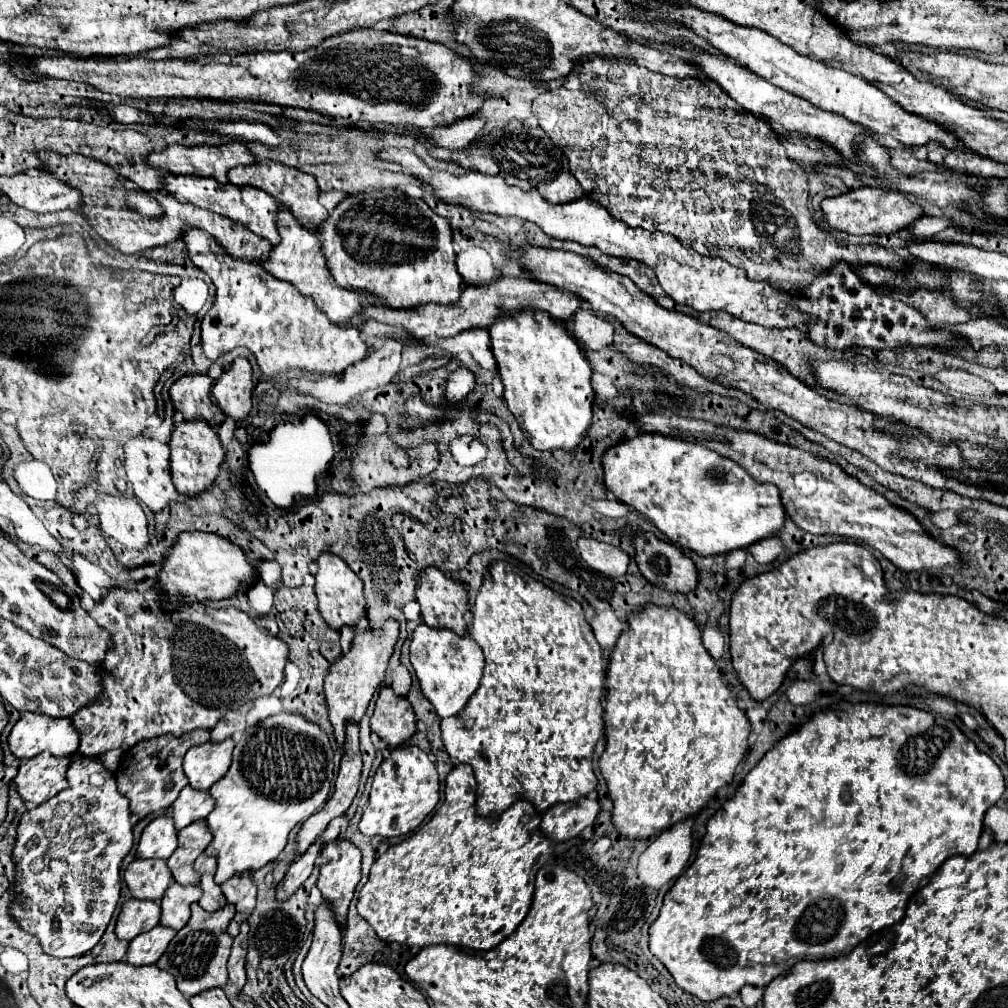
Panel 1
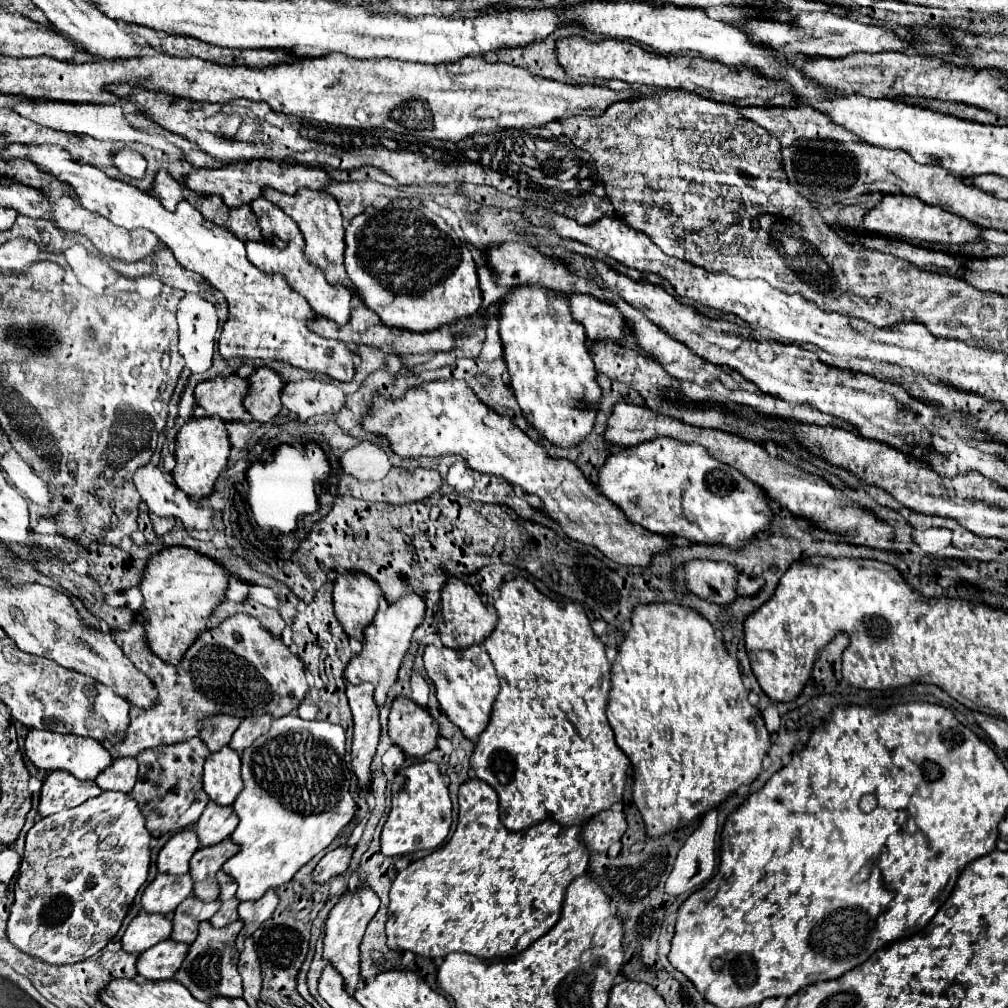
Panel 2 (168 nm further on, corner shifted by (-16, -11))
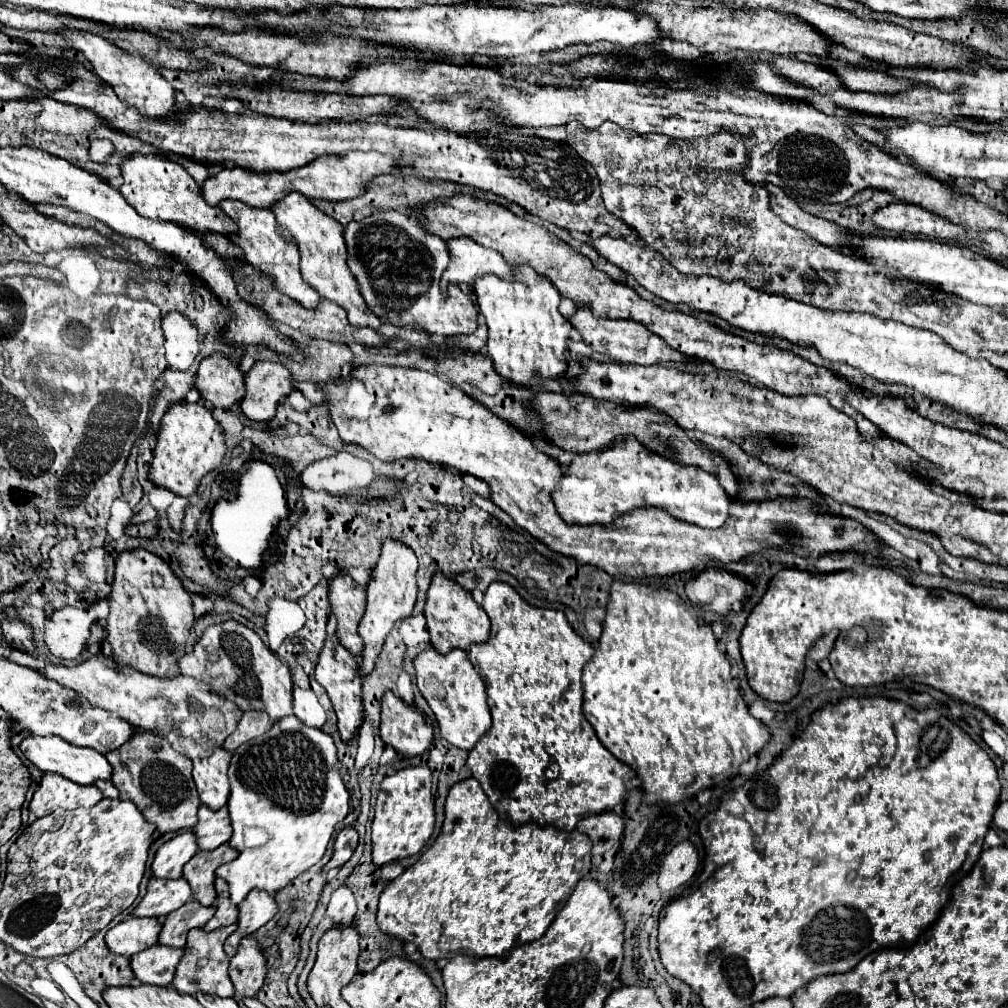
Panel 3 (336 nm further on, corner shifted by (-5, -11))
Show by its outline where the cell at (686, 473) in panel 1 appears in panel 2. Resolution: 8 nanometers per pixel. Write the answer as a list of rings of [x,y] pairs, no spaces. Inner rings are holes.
[[[668,437],[638,443],[636,447],[624,447],[610,455],[598,471],[596,487],[606,495],[606,499],[624,511],[630,523],[636,523],[646,531],[656,531],[658,535],[684,537],[700,545],[728,545],[740,549],[746,539],[754,537],[754,533],[768,529],[774,517],[764,491],[758,485],[752,485],[752,481],[748,481],[740,471],[710,457],[704,447],[680,443]]]

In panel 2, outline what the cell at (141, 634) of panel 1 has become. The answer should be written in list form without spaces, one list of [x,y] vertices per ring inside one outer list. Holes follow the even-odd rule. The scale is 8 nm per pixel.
[[[246,613],[232,615],[232,617],[224,619],[220,623],[220,627],[204,631],[196,639],[196,643],[188,649],[188,653],[184,655],[184,659],[178,665],[164,663],[160,657],[156,657],[148,649],[146,637],[144,637],[144,625],[140,621],[134,621],[128,631],[118,633],[116,641],[120,643],[124,655],[128,655],[128,659],[146,677],[150,677],[154,681],[154,685],[158,689],[158,701],[150,709],[138,709],[138,707],[130,709],[130,727],[128,727],[128,733],[124,737],[124,743],[120,743],[118,747],[104,743],[114,759],[116,757],[134,757],[140,751],[150,749],[150,747],[186,741],[186,739],[198,735],[198,723],[200,723],[200,719],[204,719],[208,715],[226,713],[226,715],[248,717],[248,715],[270,713],[272,717],[284,717],[284,715],[298,709],[298,705],[302,703],[302,699],[308,691],[308,683],[306,683],[306,675],[304,675],[304,663],[296,655],[290,653],[290,649],[282,643],[280,637],[266,631],[256,617],[246,615]]]

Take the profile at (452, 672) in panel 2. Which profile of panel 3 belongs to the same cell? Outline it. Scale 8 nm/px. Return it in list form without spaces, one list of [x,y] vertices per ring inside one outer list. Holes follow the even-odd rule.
[[[433,647],[421,651],[415,661],[415,679],[421,695],[433,709],[439,731],[443,739],[447,739],[451,745],[459,749],[471,749],[481,735],[485,735],[491,727],[491,711],[487,705],[487,693],[481,681],[481,675],[477,675],[473,663],[469,661],[467,651],[455,649],[447,655],[441,655]]]

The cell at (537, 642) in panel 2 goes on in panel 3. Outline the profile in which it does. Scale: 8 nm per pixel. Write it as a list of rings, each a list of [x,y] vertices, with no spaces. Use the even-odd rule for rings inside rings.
[[[503,581],[489,585],[483,609],[491,619],[491,635],[485,643],[471,645],[469,659],[485,681],[493,725],[469,751],[467,767],[481,783],[501,821],[509,825],[535,821],[573,831],[585,815],[609,811],[619,805],[625,795],[625,781],[635,777],[631,767],[615,759],[601,745],[595,729],[583,715],[581,675],[593,655],[593,645],[573,631],[563,611],[533,607]]]

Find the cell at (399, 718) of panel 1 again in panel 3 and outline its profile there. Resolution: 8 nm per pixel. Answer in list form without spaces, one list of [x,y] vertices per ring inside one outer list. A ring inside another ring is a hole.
[[[391,691],[381,701],[381,739],[399,755],[413,757],[433,745],[433,727],[415,705],[407,705]]]

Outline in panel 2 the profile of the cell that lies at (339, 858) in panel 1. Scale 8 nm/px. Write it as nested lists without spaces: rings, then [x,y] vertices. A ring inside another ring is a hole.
[[[360,887],[356,893],[346,893],[340,897],[338,905],[332,909],[330,917],[326,919],[326,937],[324,937],[324,961],[330,963],[342,977],[344,987],[348,995],[354,995],[356,983],[360,979],[360,951],[358,945],[362,941],[362,935],[370,923],[370,919],[376,915],[380,907],[380,899],[374,891],[368,887]]]

